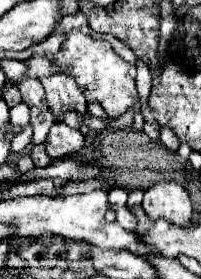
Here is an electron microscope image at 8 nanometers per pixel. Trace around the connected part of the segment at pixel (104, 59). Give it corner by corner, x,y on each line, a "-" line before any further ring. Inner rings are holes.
72,29
68,33
68,37
62,43
60,51
56,55
52,55
52,61
46,55
34,55
26,63
30,67
28,69
30,77
48,75
48,73
54,71
52,63
58,63
60,69
64,69
64,73
68,73
68,75
72,75
76,79
76,83
82,89
86,101
88,103
98,101
112,119
126,113
126,109
132,107
136,97
138,97
136,83
134,83
136,67
130,65
130,63
124,63
124,59
114,53
114,49
112,49
112,45
108,41
94,41
92,37
84,35
80,29

